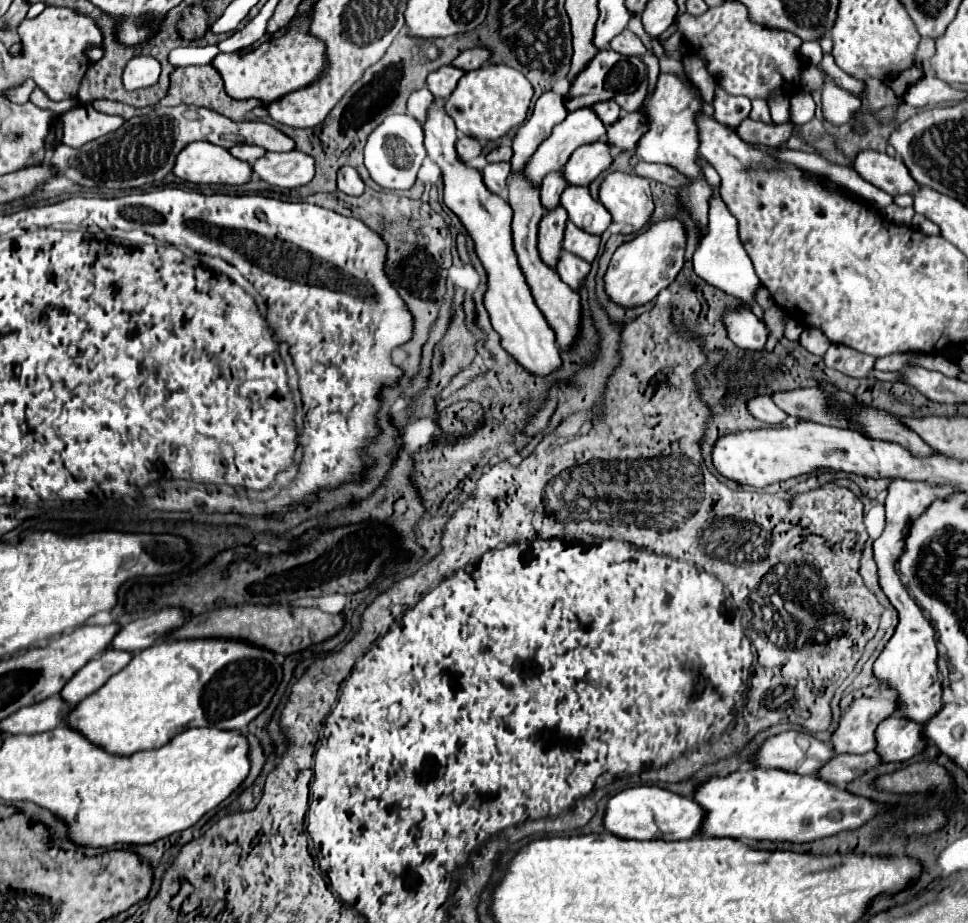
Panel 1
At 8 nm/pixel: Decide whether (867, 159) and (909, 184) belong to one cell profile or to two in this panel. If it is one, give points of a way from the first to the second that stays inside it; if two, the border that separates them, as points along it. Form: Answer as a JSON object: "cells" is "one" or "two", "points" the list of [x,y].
{"cells":"one","points":[[873,172],[902,179]]}

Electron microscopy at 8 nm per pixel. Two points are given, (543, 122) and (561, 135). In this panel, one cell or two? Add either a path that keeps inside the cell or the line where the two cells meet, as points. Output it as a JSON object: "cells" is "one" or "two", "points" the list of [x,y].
{"cells":"two","points":[[525,167],[528,160],[534,155],[535,149],[538,149],[538,146],[550,136],[552,130],[562,120],[566,119],[569,111]]}

